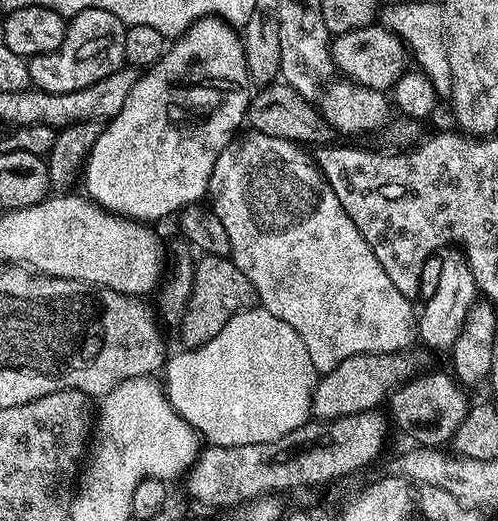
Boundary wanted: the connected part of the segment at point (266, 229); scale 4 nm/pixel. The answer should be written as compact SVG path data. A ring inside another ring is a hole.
M256 132L240 133L228 146L223 149L221 156L217 156L217 164L213 164L213 176L209 180L209 206L215 211L218 220L221 220L222 224L225 224L226 235L229 236L229 244L231 245L230 259L234 262L237 269L242 272L245 277L251 282L252 288L255 290L255 298L257 299L258 305L269 312L277 316L278 319L283 320L287 324L291 325L296 330L297 334L301 336L301 340L305 342L306 348L309 350L310 359L313 360L313 365L317 369L320 375L325 375L333 368L337 368L343 360L350 358L351 356L357 356L359 353L393 353L395 351L406 351L411 341L416 341L417 338L417 310L413 306L412 299L406 298L397 290L396 285L393 284L393 280L389 280L388 273L385 272L379 260L374 256L373 248L366 242L365 236L358 231L357 224L345 212L345 208L342 207L341 201L337 200L337 196L334 195L333 188L327 183L326 176L323 175L319 167L316 166L313 161L312 155L308 153L306 149L300 143L293 142L289 139L281 139L277 136L269 136Z

